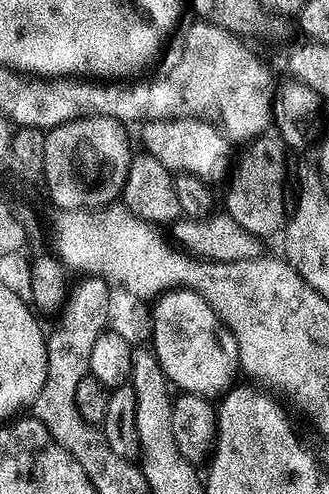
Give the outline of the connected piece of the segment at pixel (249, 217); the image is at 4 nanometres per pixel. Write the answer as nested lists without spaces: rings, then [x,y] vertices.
[[[263,135],[249,142],[243,149],[246,150],[239,161],[237,158],[236,168],[228,181],[230,190],[226,193],[224,209],[232,219],[236,219],[236,223],[240,223],[240,227],[244,227],[244,231],[252,231],[252,235],[269,239],[273,233],[281,234],[292,217],[290,161],[286,158],[288,150],[274,135]]]

